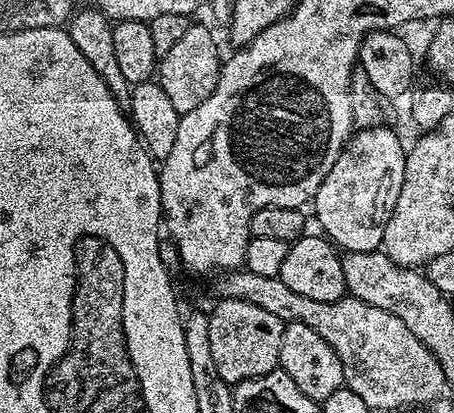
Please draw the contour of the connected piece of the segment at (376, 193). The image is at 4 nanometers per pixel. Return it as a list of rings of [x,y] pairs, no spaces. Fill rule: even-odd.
[[[388,126],[361,128],[353,131],[348,143],[338,154],[338,162],[330,166],[330,174],[318,186],[314,197],[316,220],[320,223],[319,231],[344,252],[374,252],[384,243],[386,222],[394,214],[398,194],[402,194],[402,182],[406,174],[406,144],[403,144]]]

